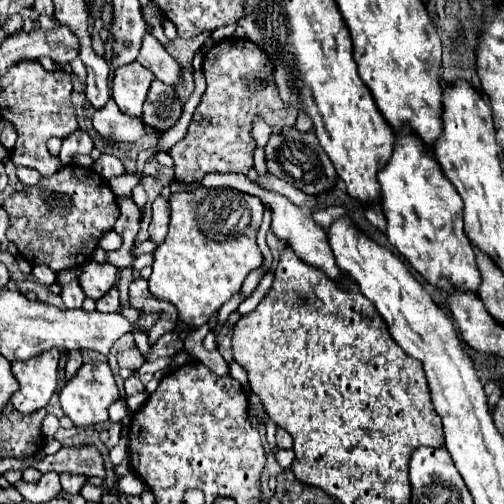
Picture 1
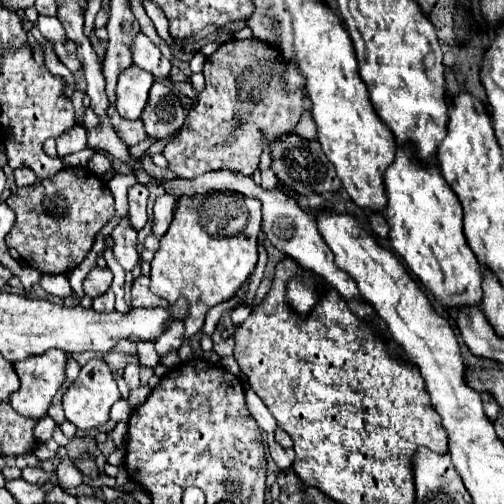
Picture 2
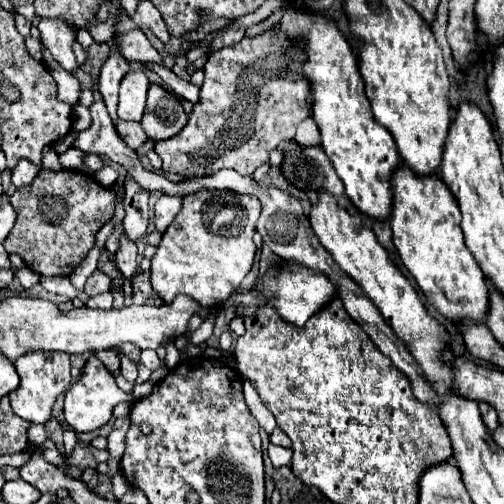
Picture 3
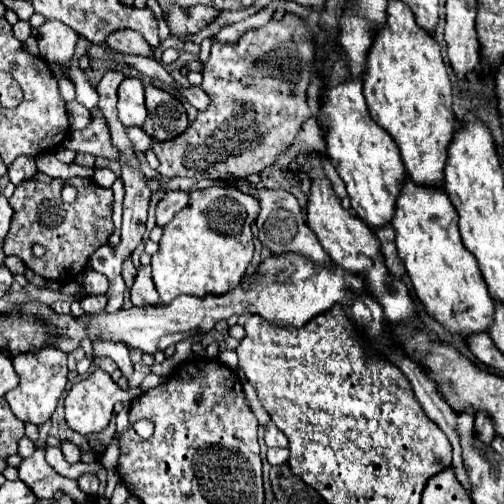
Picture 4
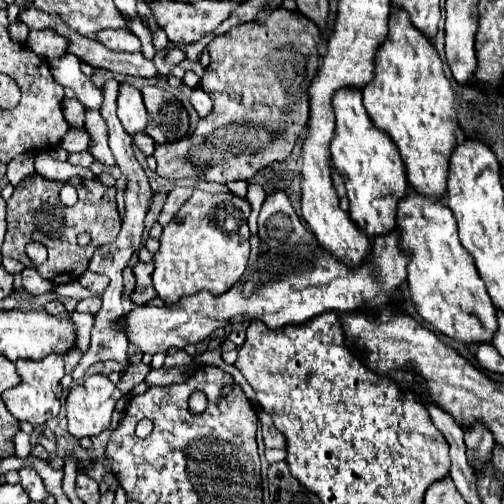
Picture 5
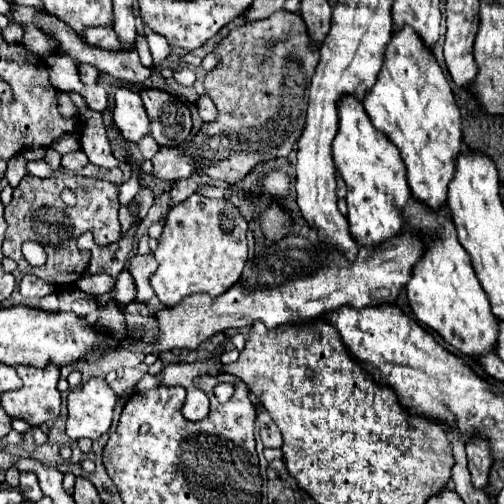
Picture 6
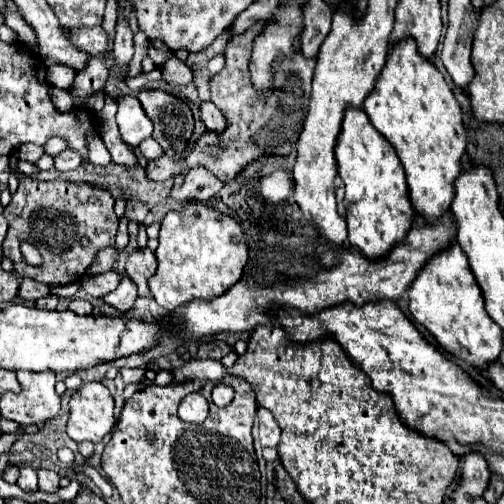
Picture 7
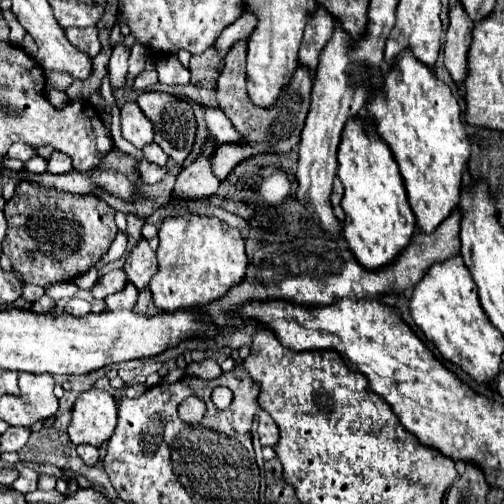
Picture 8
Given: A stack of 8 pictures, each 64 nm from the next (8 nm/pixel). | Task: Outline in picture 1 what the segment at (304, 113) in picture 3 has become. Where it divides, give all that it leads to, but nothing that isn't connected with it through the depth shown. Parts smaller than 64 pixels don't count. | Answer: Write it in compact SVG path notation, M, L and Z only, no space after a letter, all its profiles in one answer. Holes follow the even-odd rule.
M228 38L218 42L204 56L204 76L208 88L198 104L182 142L170 148L176 180L200 182L208 172L242 172L254 168L252 122L256 116L276 130L292 128L300 114L300 104L284 104L274 82L274 64L268 54L250 40Z

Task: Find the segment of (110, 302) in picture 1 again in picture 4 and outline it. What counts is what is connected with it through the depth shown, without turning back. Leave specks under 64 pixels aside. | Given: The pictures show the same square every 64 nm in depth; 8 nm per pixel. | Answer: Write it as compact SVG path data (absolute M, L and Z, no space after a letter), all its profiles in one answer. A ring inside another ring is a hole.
M86 296L80 300L80 306L84 312L88 314L98 314L104 310L104 304L106 304L106 298L104 296Z

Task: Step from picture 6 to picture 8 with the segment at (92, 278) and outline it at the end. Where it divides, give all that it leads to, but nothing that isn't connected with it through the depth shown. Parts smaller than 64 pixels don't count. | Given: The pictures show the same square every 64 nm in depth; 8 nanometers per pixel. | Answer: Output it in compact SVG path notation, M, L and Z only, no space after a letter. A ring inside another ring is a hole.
M112 270L112 272L108 272L106 276L102 276L102 278L94 284L94 288L92 288L90 292L92 292L92 296L94 296L96 300L104 300L106 296L120 292L120 290L126 286L126 282L128 282L128 278L126 278L126 274L124 274L122 270Z

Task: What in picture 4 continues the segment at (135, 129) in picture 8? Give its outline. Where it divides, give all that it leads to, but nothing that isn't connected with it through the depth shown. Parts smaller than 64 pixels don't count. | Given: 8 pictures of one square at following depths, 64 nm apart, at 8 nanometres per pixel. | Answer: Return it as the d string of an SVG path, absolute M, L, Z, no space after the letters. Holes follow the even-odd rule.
M124 78L118 88L118 116L120 122L128 126L140 126L146 120L146 106L144 106L144 86L138 78Z

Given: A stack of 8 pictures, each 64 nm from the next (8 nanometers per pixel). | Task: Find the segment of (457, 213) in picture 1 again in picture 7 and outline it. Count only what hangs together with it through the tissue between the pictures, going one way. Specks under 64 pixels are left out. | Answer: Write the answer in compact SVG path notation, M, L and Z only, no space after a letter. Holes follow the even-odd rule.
M458 244L448 248L448 252L428 260L428 264L420 270L420 276L412 282L408 294L414 320L420 322L446 352L460 358L462 362L472 364L478 370L498 360L502 352L502 330L488 316L482 302L482 292Z

